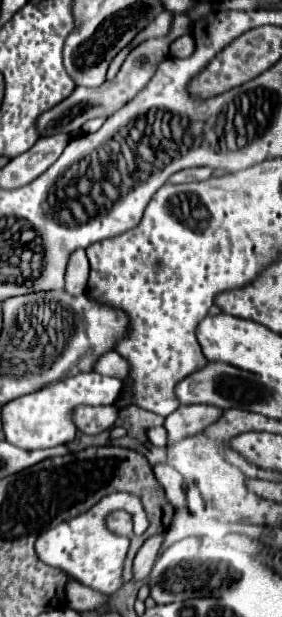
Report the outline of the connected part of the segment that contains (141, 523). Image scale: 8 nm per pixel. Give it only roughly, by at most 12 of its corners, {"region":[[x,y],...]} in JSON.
{"region":[[115,492],[37,538],[37,556],[81,584],[123,586],[129,538],[105,516],[125,510],[135,536],[149,526],[141,500]]}

